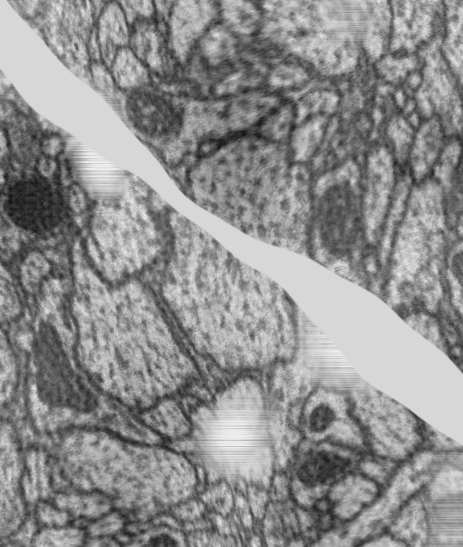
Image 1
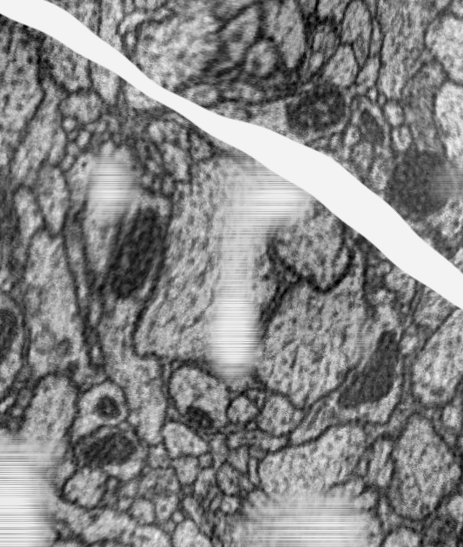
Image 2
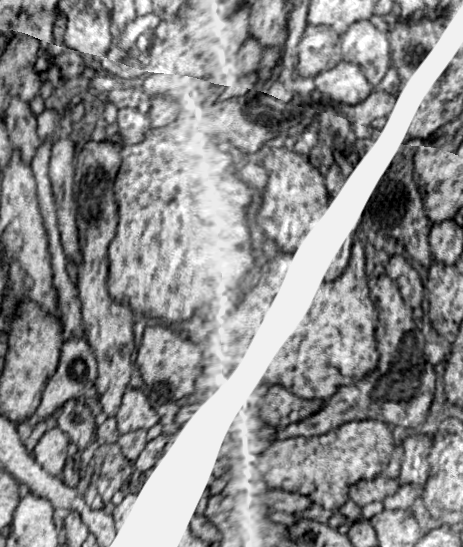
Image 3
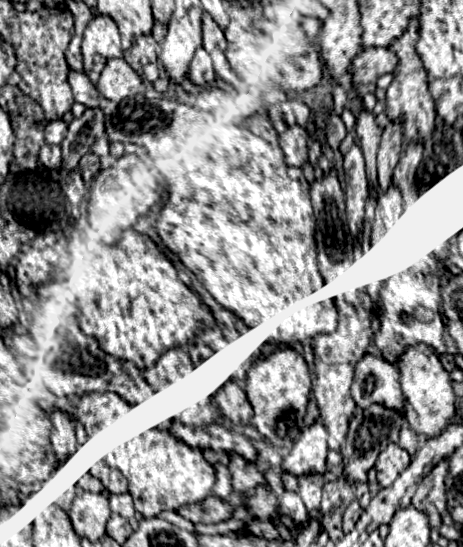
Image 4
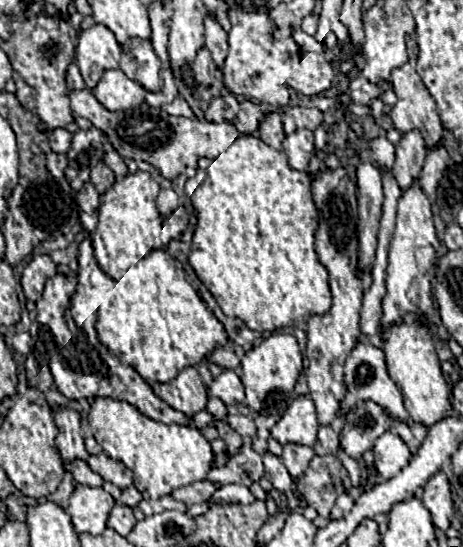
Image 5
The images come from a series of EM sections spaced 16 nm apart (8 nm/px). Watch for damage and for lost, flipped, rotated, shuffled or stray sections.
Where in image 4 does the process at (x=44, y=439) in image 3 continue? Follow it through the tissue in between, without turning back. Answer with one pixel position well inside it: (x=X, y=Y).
(x=391, y=463)

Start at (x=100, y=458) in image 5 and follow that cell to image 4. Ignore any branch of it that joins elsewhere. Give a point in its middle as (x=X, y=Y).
(x=114, y=482)

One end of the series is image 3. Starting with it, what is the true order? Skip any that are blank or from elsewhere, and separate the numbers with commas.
3, 5, 1, 2, 4

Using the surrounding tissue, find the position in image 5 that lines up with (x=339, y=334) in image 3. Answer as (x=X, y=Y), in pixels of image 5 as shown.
(x=129, y=309)

